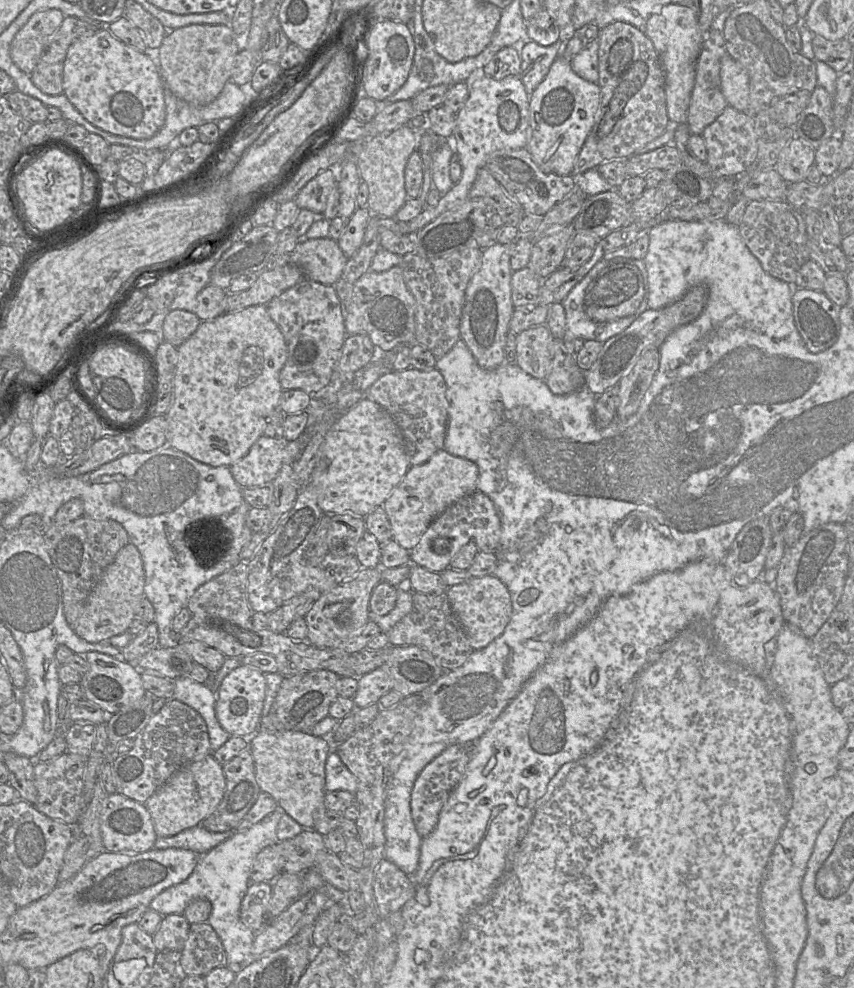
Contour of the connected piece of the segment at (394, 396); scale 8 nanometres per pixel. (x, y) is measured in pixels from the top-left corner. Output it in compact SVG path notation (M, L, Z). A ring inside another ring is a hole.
M436 367L429 371L409 368L403 371L385 373L364 393L365 397L378 403L393 417L404 439L411 466L426 463L437 451L443 449L448 418L447 386L442 374Z

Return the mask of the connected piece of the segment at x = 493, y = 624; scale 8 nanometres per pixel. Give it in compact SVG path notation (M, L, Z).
M494 575L472 577L463 583L449 586L446 594L473 650L482 649L498 638L510 621L510 593L505 584Z

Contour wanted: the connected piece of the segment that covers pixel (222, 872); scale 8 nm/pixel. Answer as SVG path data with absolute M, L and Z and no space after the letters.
M278 805L272 813L261 821L246 829L234 832L231 837L200 855L200 859L190 876L183 882L163 890L150 902L149 907L162 916L183 914L192 900L208 900L212 909L207 923L219 936L228 962L238 964L249 962L255 933L240 919L241 902L251 883L250 871L257 854L266 846L279 842L277 825L283 813L284 810Z

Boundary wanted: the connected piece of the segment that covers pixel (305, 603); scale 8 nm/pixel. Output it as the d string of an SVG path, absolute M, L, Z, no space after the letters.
M308 589L286 601L281 607L267 614L268 629L275 633L285 633L295 620L305 618L320 596L321 593L317 589Z

